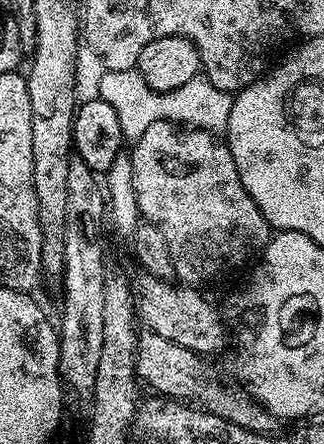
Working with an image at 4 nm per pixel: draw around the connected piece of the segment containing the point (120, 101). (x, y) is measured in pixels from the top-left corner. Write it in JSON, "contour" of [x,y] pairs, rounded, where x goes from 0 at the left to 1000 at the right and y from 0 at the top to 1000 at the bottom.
{"contour":[[[423,155],[410,160],[318,158],[312,167],[296,214],[299,221],[333,227],[346,245],[358,245],[380,315],[410,318],[432,311],[444,291],[457,291],[463,282],[488,273],[651,300],[685,300],[698,293],[698,275],[722,234],[713,207],[667,200],[667,191],[654,191],[633,173],[580,182],[580,191],[562,191],[540,205],[472,205]]]}

